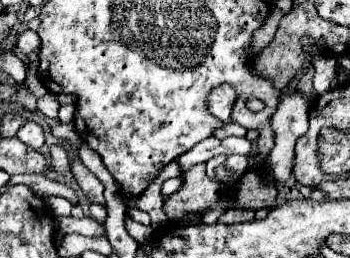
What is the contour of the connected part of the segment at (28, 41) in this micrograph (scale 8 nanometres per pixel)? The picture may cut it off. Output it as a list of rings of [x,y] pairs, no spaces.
[[[24,32],[24,34],[18,34],[18,44],[16,44],[24,54],[32,52],[32,50],[38,50],[40,48],[40,38],[36,32]]]

